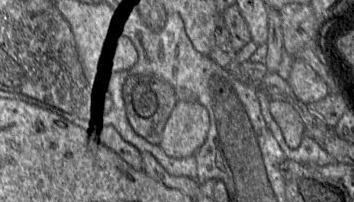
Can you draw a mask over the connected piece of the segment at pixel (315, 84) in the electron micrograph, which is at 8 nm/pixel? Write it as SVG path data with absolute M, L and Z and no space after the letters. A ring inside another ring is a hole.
M294 58L287 82L296 98L306 104L329 94L326 83L300 58Z

